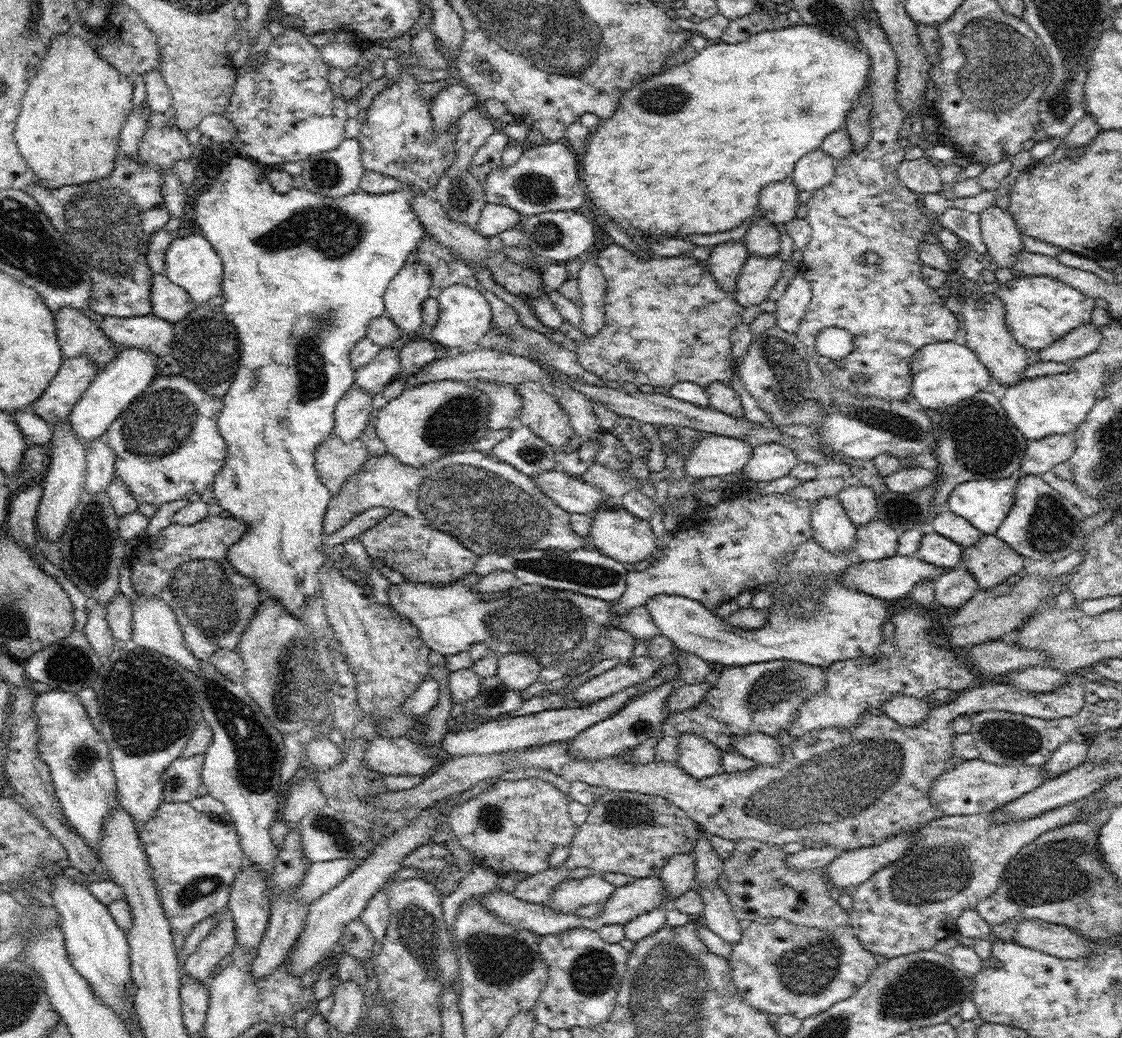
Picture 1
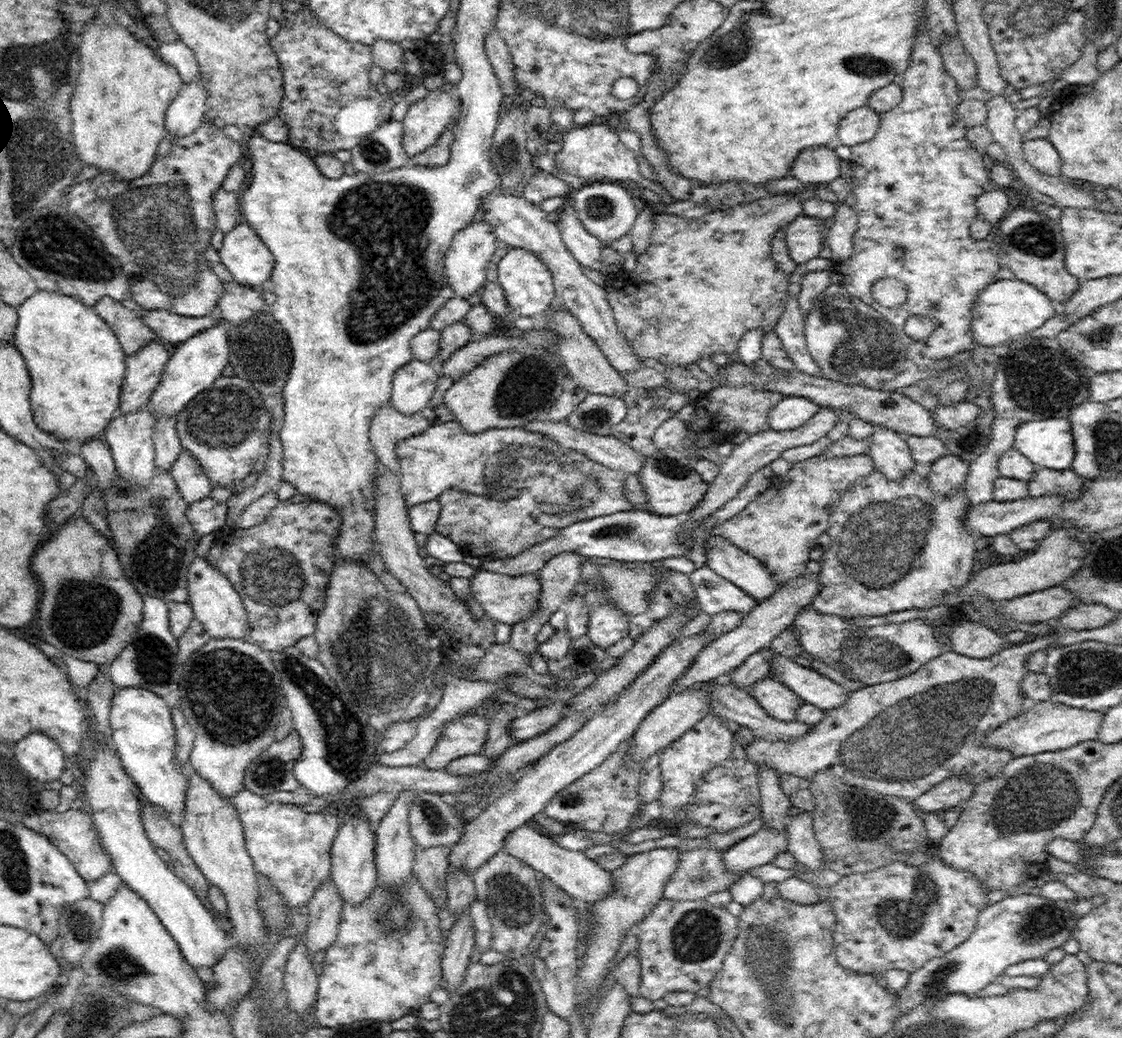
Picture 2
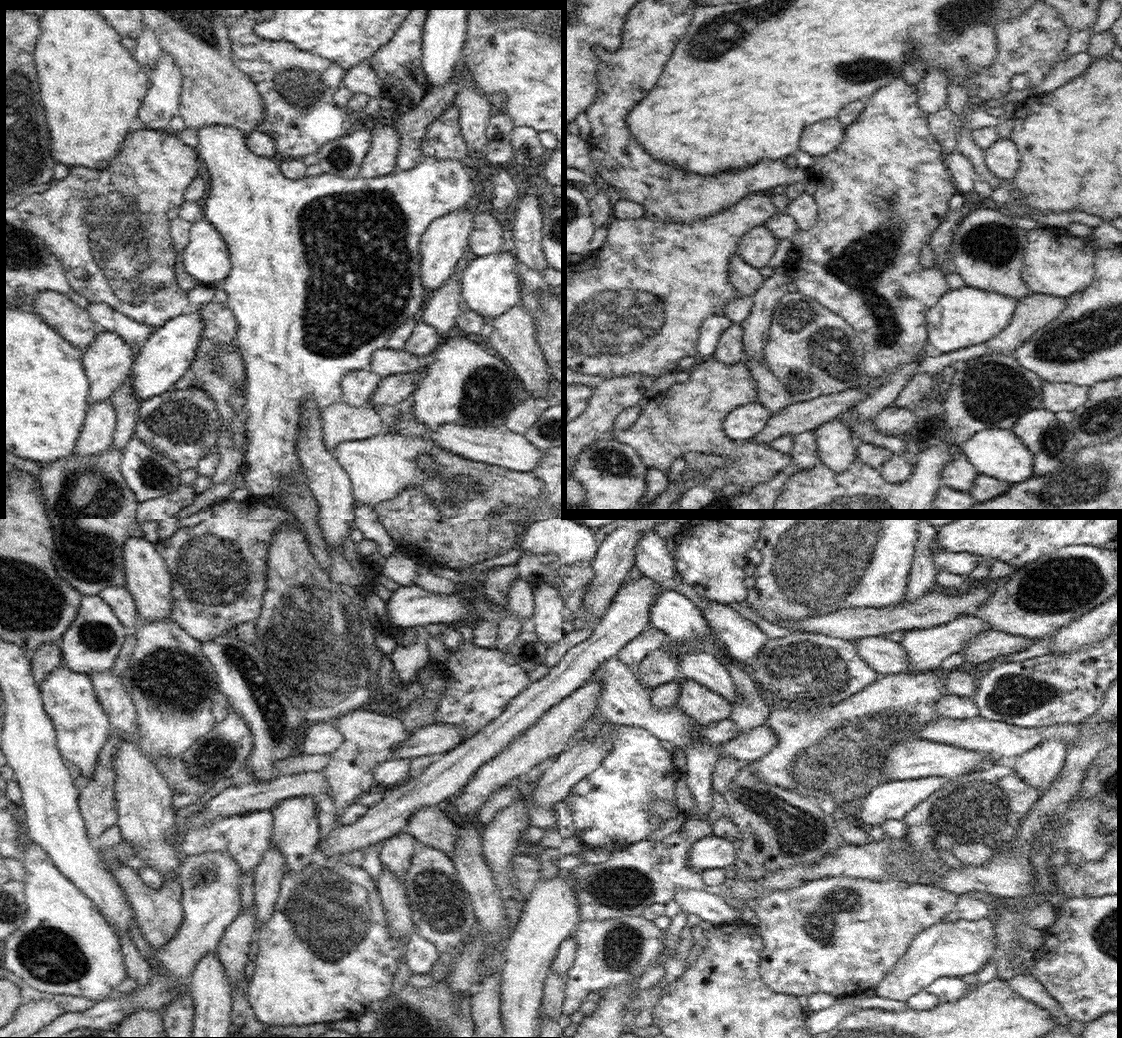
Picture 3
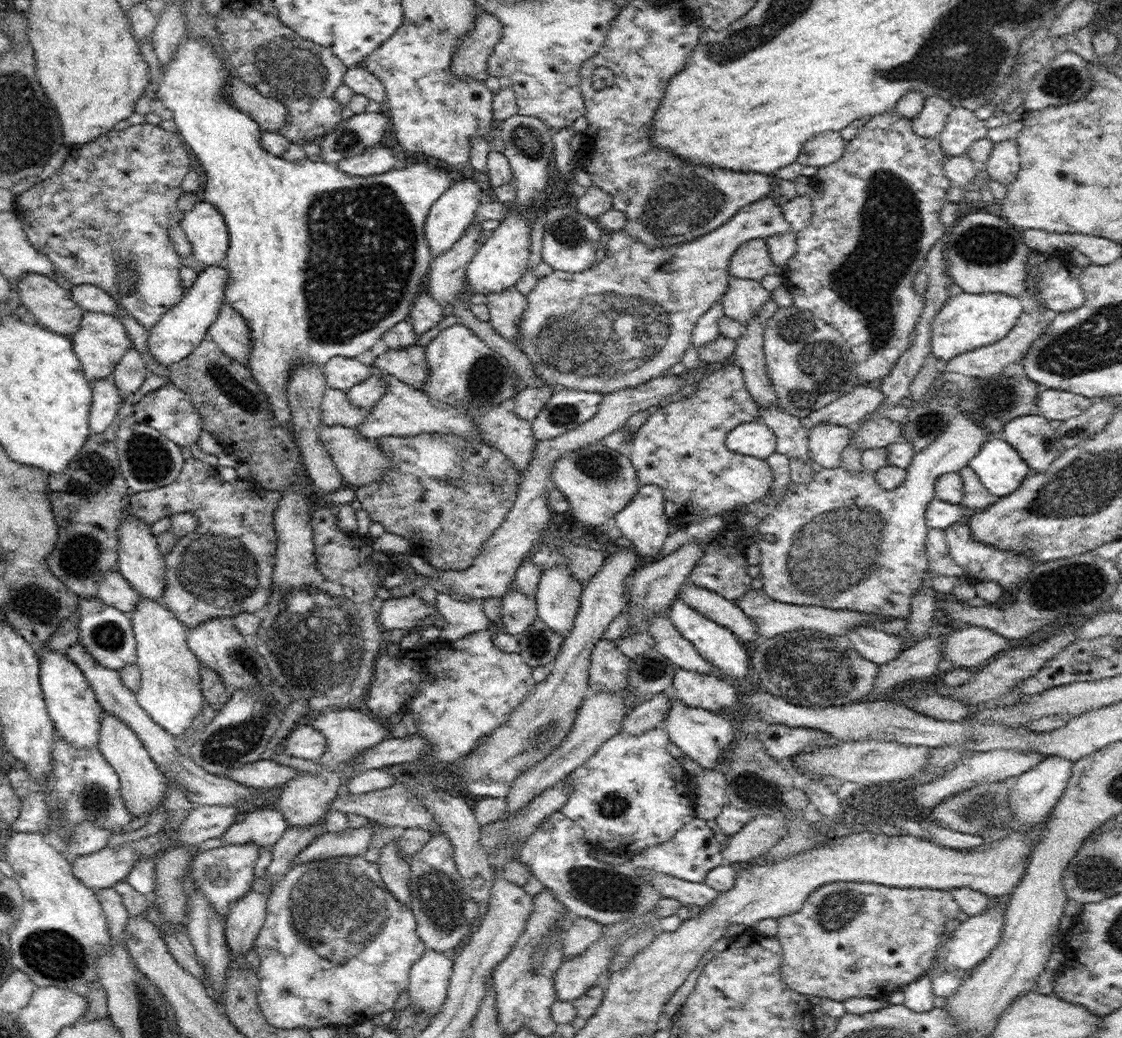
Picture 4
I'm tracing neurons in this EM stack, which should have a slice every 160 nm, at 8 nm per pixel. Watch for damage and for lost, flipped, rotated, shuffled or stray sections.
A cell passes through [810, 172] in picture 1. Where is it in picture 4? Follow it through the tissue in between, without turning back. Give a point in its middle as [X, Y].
[820, 152]

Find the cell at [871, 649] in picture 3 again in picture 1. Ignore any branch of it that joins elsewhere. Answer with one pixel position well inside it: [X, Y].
[912, 712]

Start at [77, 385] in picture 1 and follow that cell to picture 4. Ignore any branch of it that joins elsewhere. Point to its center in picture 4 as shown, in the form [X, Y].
[101, 342]

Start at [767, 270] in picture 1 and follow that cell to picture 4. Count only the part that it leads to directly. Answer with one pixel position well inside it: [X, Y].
[752, 261]

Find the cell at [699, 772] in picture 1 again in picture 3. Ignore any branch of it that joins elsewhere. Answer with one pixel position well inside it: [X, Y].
[705, 706]

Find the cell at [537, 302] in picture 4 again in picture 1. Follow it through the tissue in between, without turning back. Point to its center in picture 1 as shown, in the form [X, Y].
[667, 321]

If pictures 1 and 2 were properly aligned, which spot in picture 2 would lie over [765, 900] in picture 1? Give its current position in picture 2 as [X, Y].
[861, 852]

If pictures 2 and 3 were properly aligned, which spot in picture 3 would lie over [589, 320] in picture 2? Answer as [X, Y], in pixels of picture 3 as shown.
[544, 336]

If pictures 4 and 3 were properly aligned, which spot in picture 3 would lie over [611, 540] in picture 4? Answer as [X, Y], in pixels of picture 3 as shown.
[605, 541]

